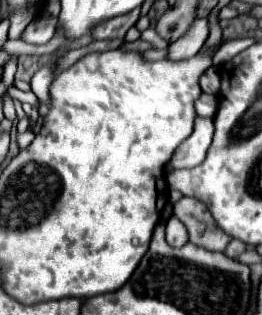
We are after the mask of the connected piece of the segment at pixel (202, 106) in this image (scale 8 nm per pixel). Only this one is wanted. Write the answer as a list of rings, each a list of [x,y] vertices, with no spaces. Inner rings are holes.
[[[202,94],[202,96],[196,100],[196,114],[198,114],[198,116],[214,118],[214,116],[216,116],[216,110],[218,110],[218,100],[216,100],[216,96],[212,96],[212,94]]]

